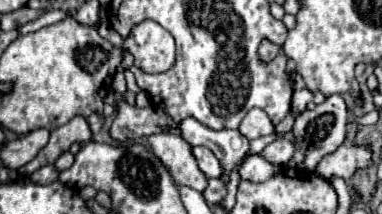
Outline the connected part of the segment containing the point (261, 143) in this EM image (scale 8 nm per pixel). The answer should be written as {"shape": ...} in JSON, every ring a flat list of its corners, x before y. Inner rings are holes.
{"shape":[[270,134,270,136,262,136,262,138,256,138,250,142,250,152,262,152,270,142,274,142,276,138,280,138,280,134]]}

